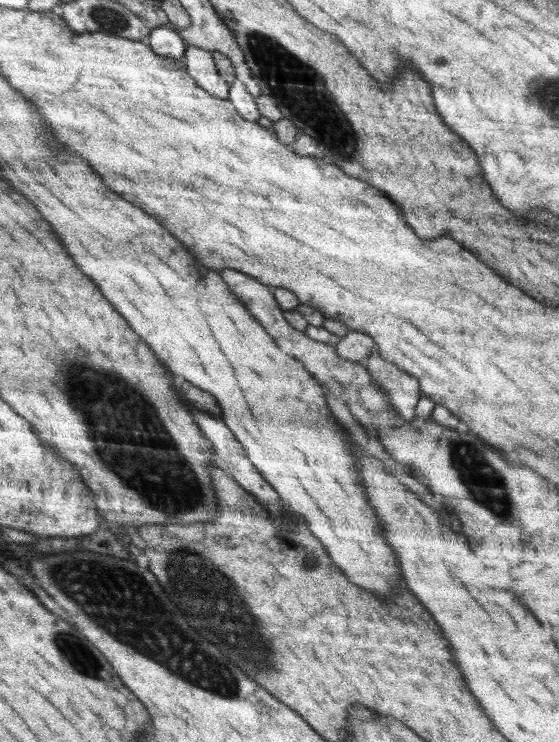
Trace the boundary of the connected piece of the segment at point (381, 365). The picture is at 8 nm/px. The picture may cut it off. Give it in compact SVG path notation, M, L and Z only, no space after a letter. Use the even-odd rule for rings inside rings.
M370 354L364 362L368 374L372 376L378 388L384 392L392 410L406 422L412 422L415 408L420 400L420 390L416 378L402 372L392 362L382 360L378 354Z

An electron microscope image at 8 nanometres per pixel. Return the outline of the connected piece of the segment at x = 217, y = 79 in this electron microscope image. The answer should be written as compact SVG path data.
M188 45L181 63L200 88L214 96L228 98L230 84L222 79L218 73L216 61L212 58L210 51Z

